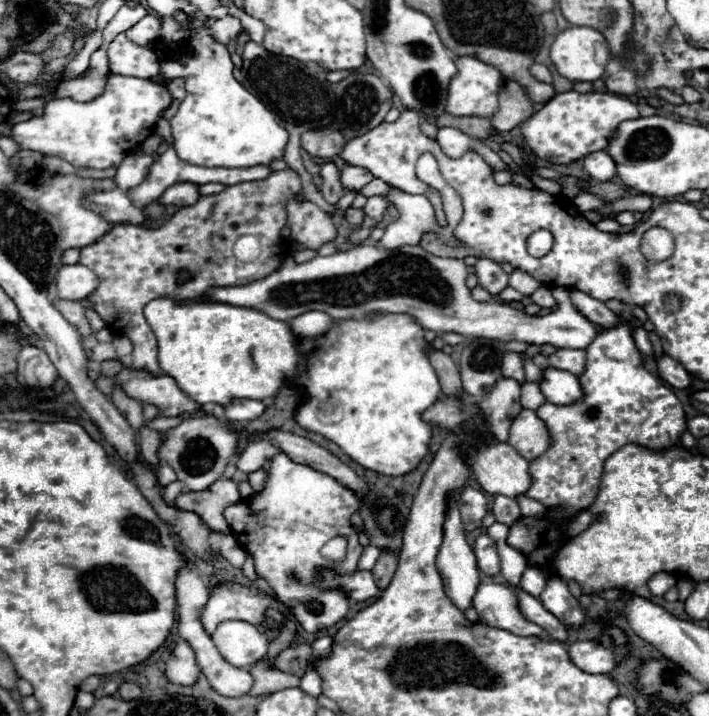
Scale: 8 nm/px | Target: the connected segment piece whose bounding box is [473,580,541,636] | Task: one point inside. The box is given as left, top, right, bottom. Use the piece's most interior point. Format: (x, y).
(495, 602)

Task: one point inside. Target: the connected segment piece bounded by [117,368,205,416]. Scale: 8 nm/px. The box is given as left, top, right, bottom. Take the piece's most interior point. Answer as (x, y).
(161, 390)

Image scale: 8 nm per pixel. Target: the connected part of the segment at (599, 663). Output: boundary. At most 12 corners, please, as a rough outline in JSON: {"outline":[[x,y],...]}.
{"outline":[[595,640],[573,642],[569,656],[589,674],[617,666],[613,648]]}

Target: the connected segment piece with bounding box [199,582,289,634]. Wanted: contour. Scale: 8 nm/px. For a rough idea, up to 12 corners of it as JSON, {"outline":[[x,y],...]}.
{"outline":[[223,582],[199,622],[213,634],[223,620],[265,622],[267,608],[289,606],[261,588]]}

